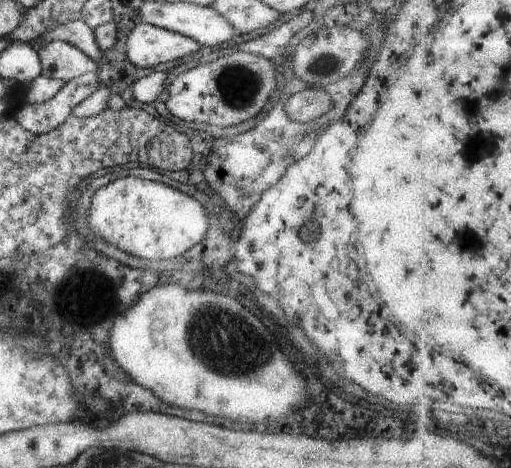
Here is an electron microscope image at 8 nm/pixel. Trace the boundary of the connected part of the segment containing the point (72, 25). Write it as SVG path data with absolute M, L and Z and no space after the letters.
M84 18L68 20L68 22L62 22L60 26L46 28L44 32L40 32L36 36L36 40L45 43L52 40L68 42L68 44L72 44L75 48L78 48L80 52L94 62L102 56L103 52L98 48L96 40L94 40L93 29L87 26Z

